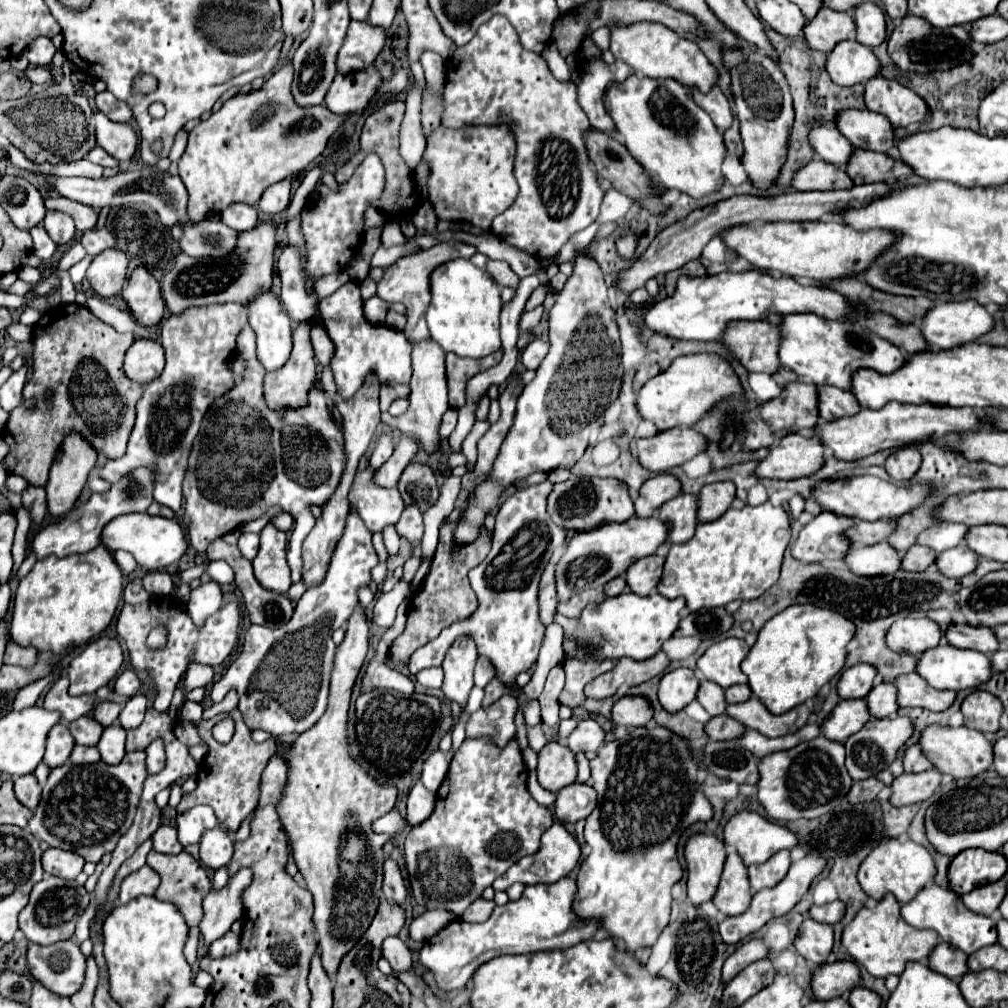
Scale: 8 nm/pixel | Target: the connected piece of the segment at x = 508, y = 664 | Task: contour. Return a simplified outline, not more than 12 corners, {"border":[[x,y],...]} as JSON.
{"border":[[550,482],[498,508],[474,568],[476,612],[418,648],[440,666],[460,634],[512,684],[536,664],[542,568],[566,538],[546,514]]}

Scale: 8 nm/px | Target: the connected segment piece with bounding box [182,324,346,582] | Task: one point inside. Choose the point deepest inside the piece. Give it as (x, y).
(230, 480)

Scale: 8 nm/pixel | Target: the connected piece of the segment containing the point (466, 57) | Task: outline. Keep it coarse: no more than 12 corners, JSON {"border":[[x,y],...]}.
{"border":[[494,16],[448,60],[442,126],[510,122],[494,218],[552,258],[600,212],[574,82]]}

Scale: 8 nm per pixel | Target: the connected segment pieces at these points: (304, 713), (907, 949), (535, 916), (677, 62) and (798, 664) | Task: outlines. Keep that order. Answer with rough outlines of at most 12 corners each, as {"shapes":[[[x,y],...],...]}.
{"shapes":[[[350,510],[326,578],[282,628],[252,624],[228,672],[250,730],[302,734],[326,710],[332,632],[378,564]],[[886,894],[844,926],[842,946],[876,978],[924,960],[934,930]],[[576,882],[526,886],[482,924],[454,920],[420,950],[444,992],[502,954],[564,950],[598,926]],[[656,22],[610,24],[610,50],[632,72],[708,92],[702,50]],[[796,604],[742,662],[752,694],[784,714],[836,676],[854,624]]]}

